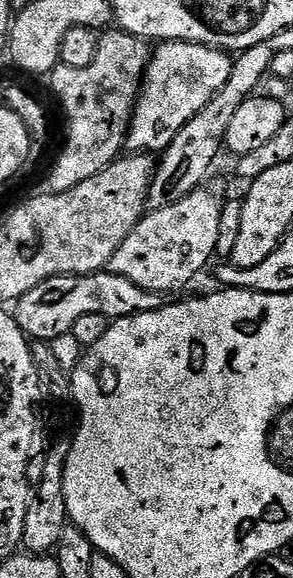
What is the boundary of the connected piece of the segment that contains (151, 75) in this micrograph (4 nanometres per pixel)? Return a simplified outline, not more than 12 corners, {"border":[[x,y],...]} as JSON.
{"border":[[162,42],[129,120],[133,153],[163,153],[227,85],[216,47]]}

